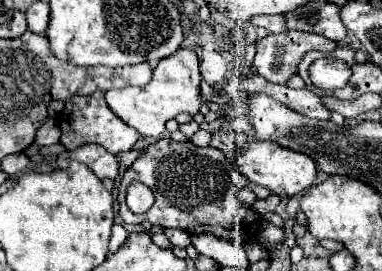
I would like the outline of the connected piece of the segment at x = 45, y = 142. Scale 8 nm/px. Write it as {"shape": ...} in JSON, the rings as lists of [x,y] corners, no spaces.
{"shape":[[[47,118],[47,122],[35,134],[35,144],[37,146],[51,146],[51,144],[59,142],[59,136],[61,136],[61,130],[59,130],[57,122],[53,118]]]}

